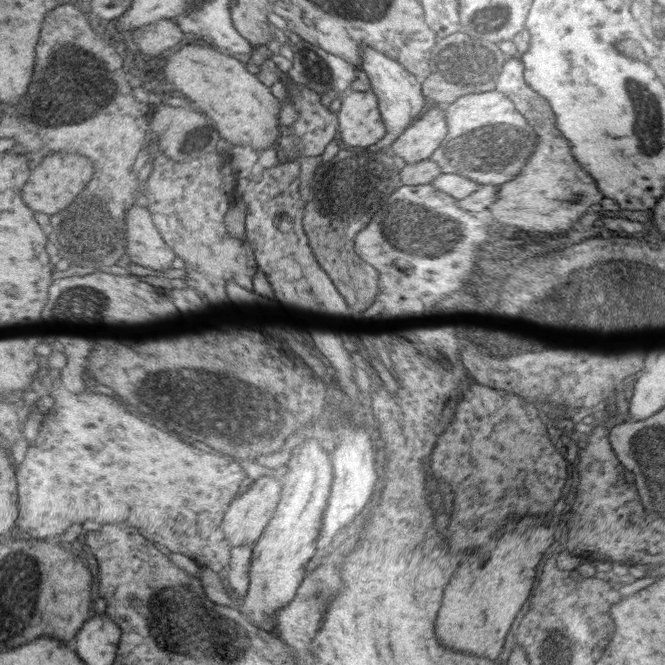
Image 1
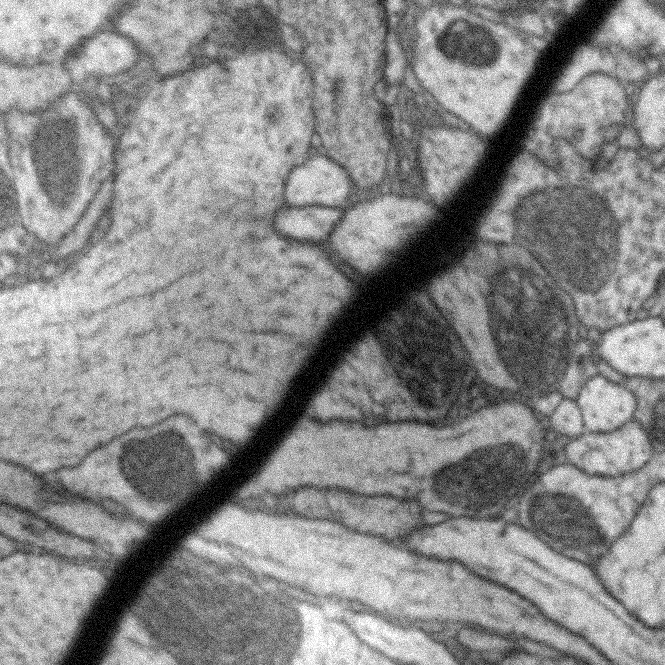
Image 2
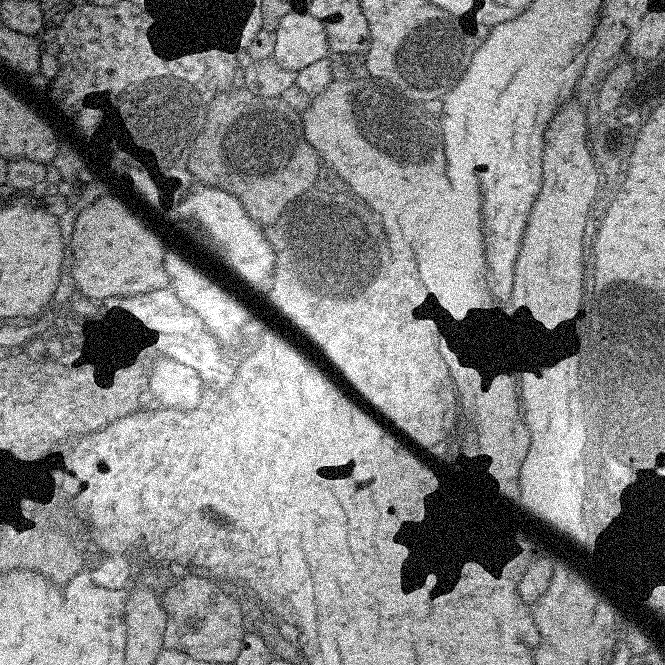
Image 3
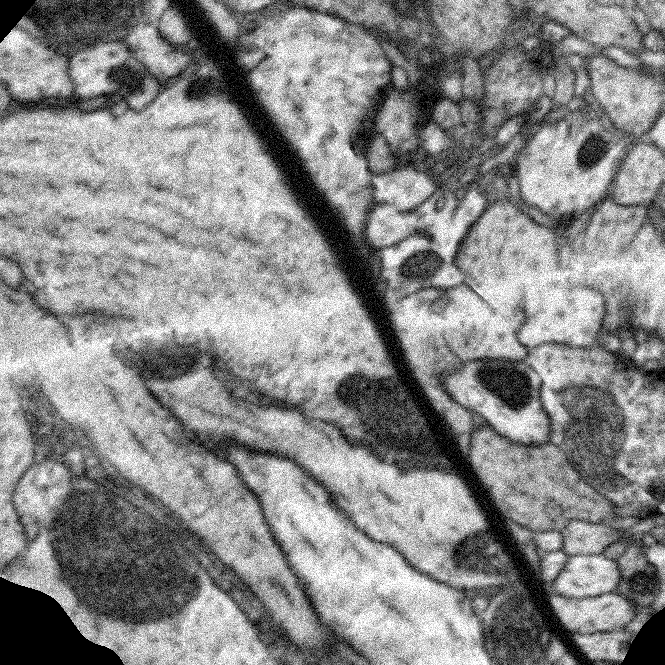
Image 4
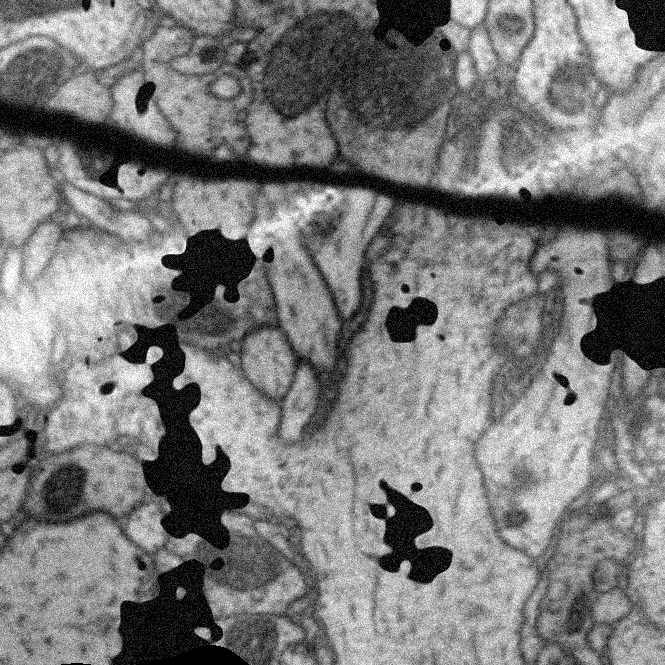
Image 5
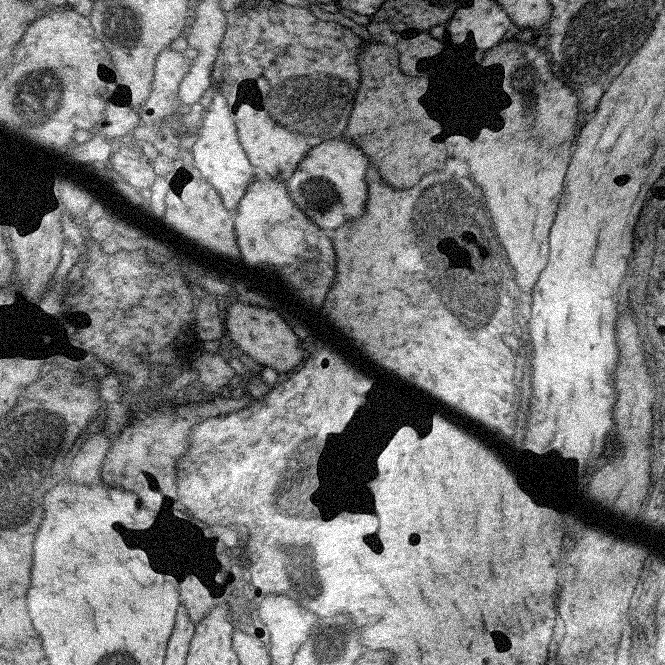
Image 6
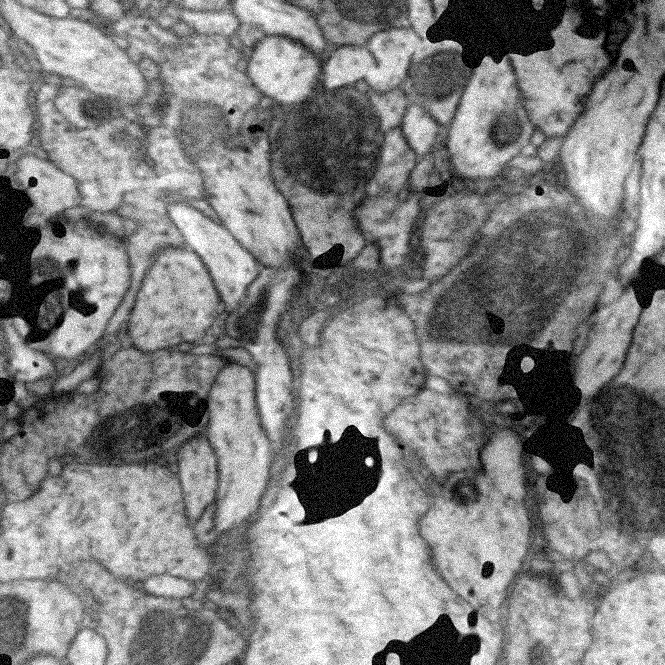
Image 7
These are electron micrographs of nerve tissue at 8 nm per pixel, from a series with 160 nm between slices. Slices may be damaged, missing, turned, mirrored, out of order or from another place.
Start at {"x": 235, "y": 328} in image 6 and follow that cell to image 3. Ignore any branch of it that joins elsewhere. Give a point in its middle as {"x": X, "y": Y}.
{"x": 173, "y": 384}

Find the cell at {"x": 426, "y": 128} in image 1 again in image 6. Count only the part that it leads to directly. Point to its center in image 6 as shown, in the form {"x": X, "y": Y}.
{"x": 473, "y": 23}

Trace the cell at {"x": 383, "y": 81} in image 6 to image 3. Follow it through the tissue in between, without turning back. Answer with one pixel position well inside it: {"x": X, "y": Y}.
{"x": 243, "y": 131}

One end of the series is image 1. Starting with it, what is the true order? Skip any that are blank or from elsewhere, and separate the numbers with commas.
1, 7, 5, 2, 3, 4, 6

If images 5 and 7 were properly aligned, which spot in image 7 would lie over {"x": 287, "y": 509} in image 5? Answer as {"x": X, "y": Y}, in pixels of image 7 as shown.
{"x": 210, "y": 584}

